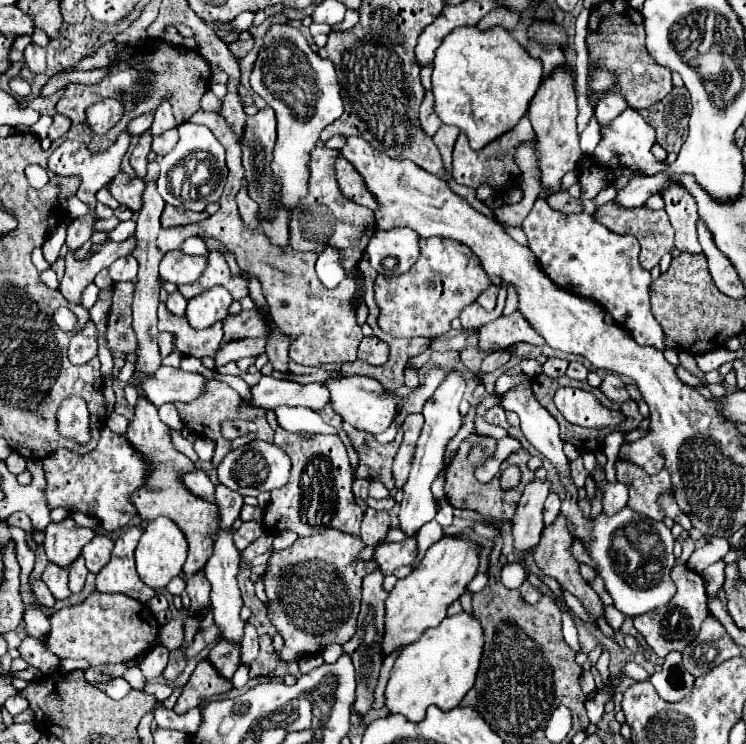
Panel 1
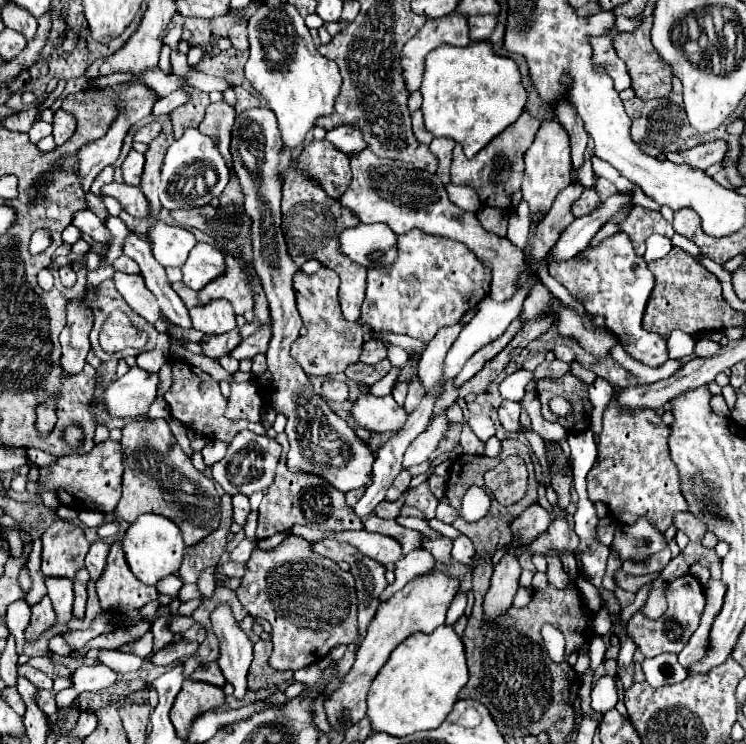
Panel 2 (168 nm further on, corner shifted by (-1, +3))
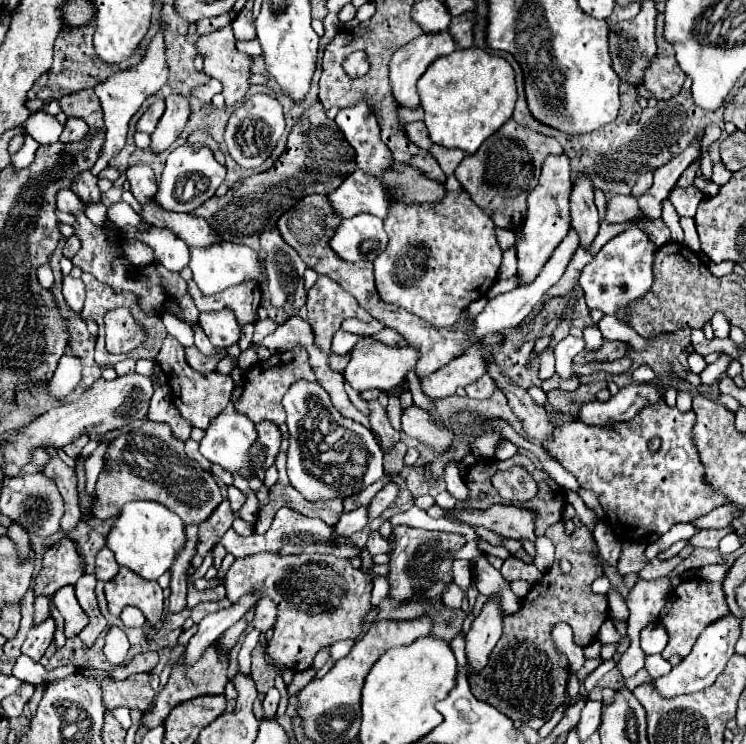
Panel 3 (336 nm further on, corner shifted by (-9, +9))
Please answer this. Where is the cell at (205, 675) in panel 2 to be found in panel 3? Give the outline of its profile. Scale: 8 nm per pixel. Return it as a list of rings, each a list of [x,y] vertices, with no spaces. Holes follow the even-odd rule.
[[[211,644],[203,656],[193,664],[193,666],[181,666],[179,660],[171,666],[171,674],[169,674],[169,680],[165,684],[163,690],[157,692],[157,698],[155,698],[155,704],[151,710],[143,712],[141,716],[141,724],[147,726],[147,728],[155,728],[159,726],[169,710],[173,710],[175,706],[187,702],[187,700],[193,700],[193,698],[199,698],[199,696],[215,696],[215,694],[223,694],[225,690],[225,684],[229,682],[227,678],[227,666],[229,666],[229,654],[223,654],[217,650],[217,644]]]

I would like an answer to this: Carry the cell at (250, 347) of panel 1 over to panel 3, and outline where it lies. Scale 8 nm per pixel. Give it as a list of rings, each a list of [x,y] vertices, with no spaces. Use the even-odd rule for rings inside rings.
[[[257,320],[255,324],[255,334],[253,334],[253,342],[259,342],[263,340],[265,336],[269,336],[271,332],[275,332],[277,324],[273,320]]]

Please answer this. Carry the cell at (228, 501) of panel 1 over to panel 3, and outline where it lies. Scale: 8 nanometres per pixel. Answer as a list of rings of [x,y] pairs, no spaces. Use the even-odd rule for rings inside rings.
[[[223,500],[223,502],[213,510],[213,514],[211,514],[205,522],[199,524],[197,552],[195,552],[193,562],[191,562],[193,568],[199,568],[199,566],[201,566],[205,554],[207,554],[207,552],[221,540],[221,536],[231,528],[233,520],[235,520],[235,518],[233,518],[233,512],[231,512],[231,508],[229,508],[229,502]]]

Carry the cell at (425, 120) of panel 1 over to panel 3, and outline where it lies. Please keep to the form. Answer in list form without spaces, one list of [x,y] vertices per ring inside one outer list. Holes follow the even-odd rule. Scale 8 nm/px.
[[[411,122],[403,130],[405,130],[405,136],[409,138],[409,142],[413,142],[415,146],[419,146],[423,150],[431,148],[433,142],[429,140],[429,134],[425,132],[425,124],[423,122]]]

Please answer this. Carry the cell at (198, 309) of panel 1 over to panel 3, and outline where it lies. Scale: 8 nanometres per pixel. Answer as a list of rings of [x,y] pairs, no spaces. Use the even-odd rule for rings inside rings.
[[[203,312],[199,324],[215,348],[229,348],[239,342],[241,328],[237,320],[233,320],[233,312]]]

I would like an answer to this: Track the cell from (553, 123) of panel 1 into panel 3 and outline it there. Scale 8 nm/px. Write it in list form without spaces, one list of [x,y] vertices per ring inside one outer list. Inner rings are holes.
[[[565,154],[551,156],[545,160],[539,184],[527,198],[527,216],[523,220],[521,236],[515,242],[517,250],[517,278],[519,286],[527,286],[535,280],[535,276],[541,272],[545,262],[551,258],[553,250],[559,246],[559,242],[569,232],[569,196],[571,196],[571,180],[569,180],[569,160],[565,160]]]

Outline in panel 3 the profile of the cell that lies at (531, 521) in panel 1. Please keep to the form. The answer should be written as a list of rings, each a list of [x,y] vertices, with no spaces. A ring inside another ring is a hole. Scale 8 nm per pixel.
[[[489,600],[481,614],[473,620],[471,630],[465,634],[465,654],[471,672],[481,672],[485,668],[491,650],[501,638],[503,612],[497,608],[497,600]]]

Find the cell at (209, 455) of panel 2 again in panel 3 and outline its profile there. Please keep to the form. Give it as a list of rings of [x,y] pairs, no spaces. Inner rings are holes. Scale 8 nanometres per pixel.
[[[230,401],[229,406],[221,412],[221,416],[215,416],[205,430],[205,436],[199,442],[199,452],[211,460],[213,464],[219,464],[223,470],[231,474],[239,474],[245,478],[253,476],[253,468],[249,462],[249,450],[257,442],[257,430],[255,424],[241,412],[235,410],[234,404]]]

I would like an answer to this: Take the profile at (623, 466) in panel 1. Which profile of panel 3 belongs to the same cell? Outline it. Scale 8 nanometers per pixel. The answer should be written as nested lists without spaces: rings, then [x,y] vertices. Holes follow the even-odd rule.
[[[665,402],[647,406],[635,416],[631,422],[617,422],[606,426],[587,426],[582,422],[571,422],[565,426],[557,426],[553,436],[543,442],[543,450],[549,452],[567,472],[571,472],[581,488],[593,490],[601,508],[607,514],[607,524],[613,528],[621,542],[637,540],[647,534],[665,534],[673,524],[679,522],[693,522],[699,516],[715,510],[717,506],[725,504],[725,496],[713,492],[713,488],[705,482],[705,468],[701,464],[699,452],[693,444],[693,426],[695,414],[693,412],[679,412],[677,408],[669,408]],[[659,436],[661,448],[657,454],[649,452],[647,442]]]

